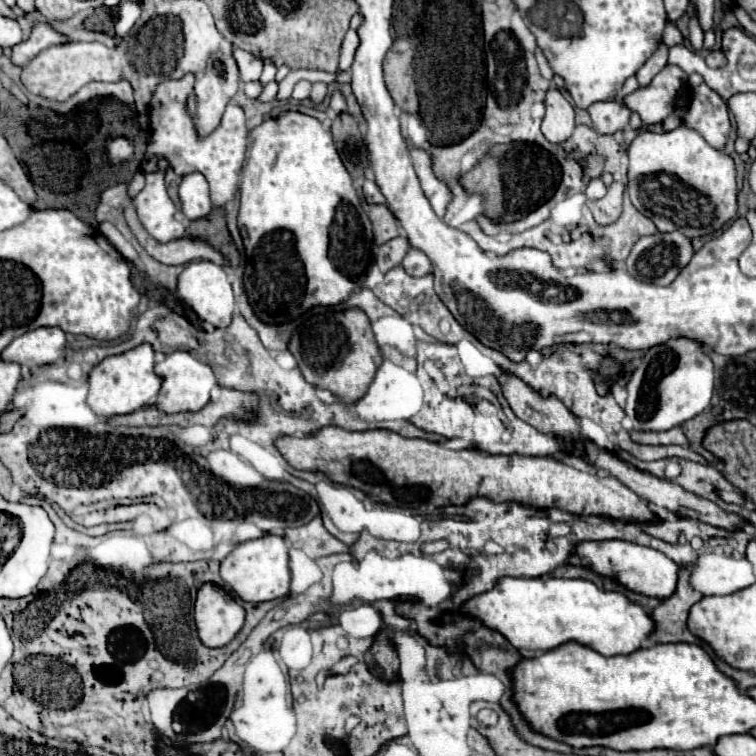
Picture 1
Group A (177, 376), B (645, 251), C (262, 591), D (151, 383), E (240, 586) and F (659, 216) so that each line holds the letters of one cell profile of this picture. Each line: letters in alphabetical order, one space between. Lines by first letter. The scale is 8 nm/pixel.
A
B
C E
D
F

